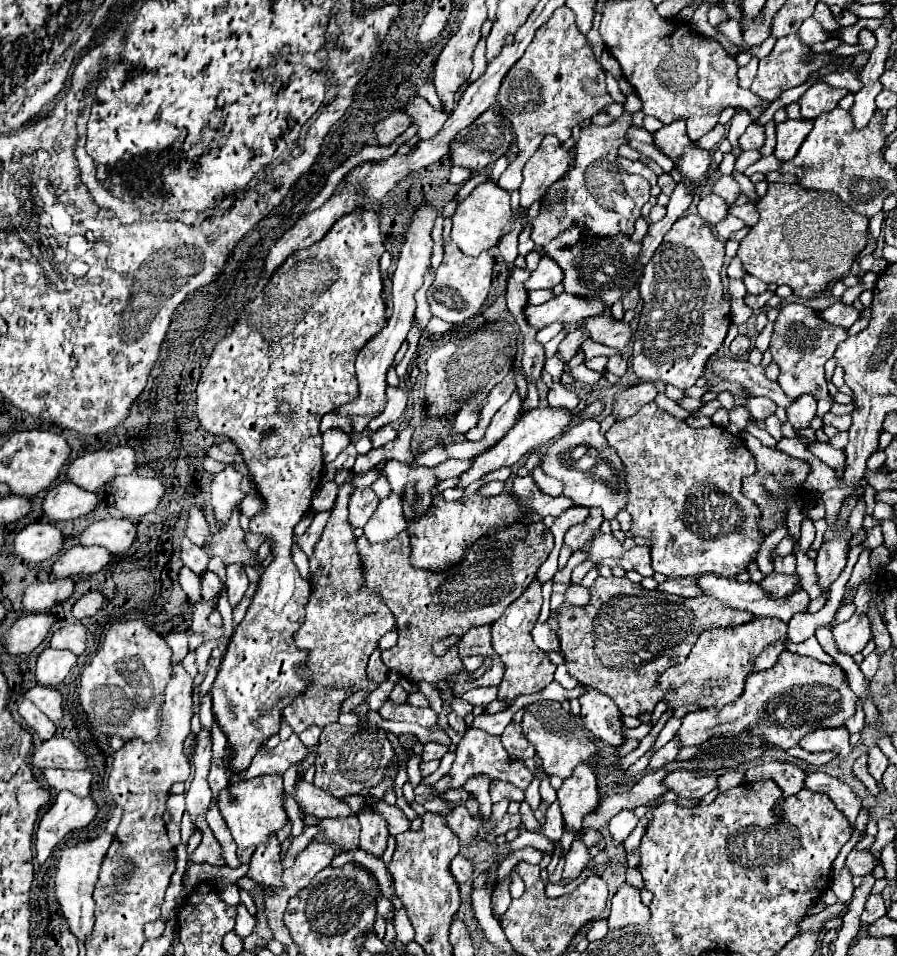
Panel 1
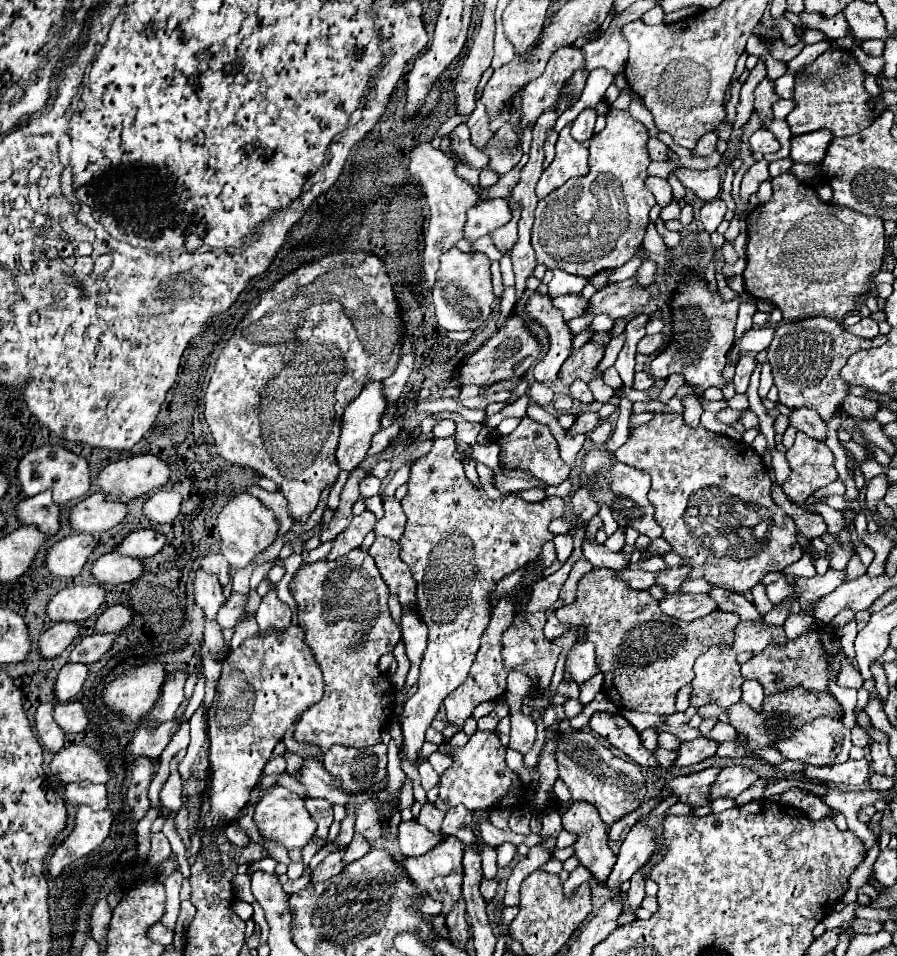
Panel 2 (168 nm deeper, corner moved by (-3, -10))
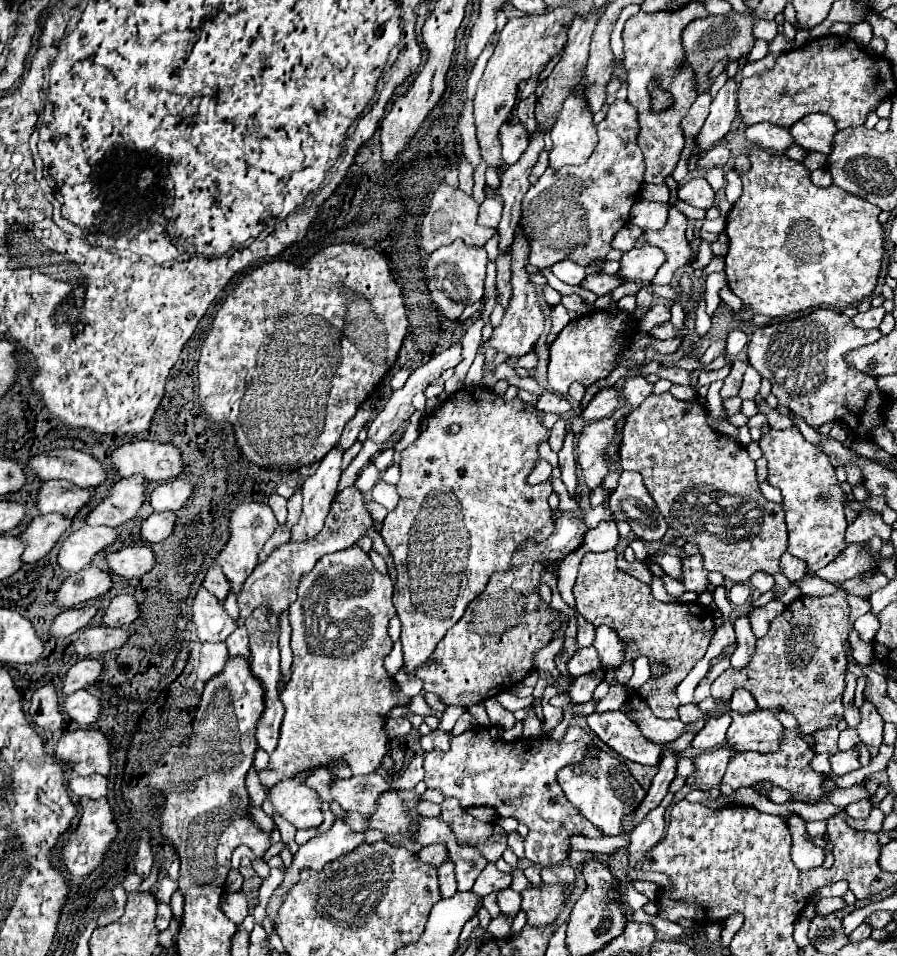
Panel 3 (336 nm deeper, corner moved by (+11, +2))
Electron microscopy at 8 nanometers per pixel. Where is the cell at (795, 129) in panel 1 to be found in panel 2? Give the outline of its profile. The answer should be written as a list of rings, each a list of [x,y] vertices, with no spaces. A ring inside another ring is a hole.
[[[818,130],[812,134],[792,136],[790,140],[790,160],[804,162],[804,164],[820,164],[828,144],[832,142],[832,132]]]

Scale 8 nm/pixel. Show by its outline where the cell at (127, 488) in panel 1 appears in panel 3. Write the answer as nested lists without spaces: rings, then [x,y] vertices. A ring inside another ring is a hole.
[[[176,478],[176,480],[170,480],[170,482],[164,482],[164,484],[156,486],[150,494],[150,504],[152,504],[154,510],[172,510],[172,512],[176,512],[176,510],[184,508],[192,490],[194,490],[192,482]]]

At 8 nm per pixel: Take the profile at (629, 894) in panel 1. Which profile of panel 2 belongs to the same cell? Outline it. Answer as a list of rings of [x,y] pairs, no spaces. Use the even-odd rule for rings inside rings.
[[[636,872],[632,878],[630,878],[630,888],[626,892],[626,906],[632,914],[636,914],[636,910],[640,908],[642,900],[644,900],[644,874]]]

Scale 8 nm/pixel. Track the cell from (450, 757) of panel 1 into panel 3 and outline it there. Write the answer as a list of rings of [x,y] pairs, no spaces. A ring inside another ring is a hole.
[[[432,844],[432,846],[426,846],[418,852],[418,858],[422,862],[432,864],[432,866],[440,866],[446,860],[446,856],[448,856],[448,850],[442,844]]]

